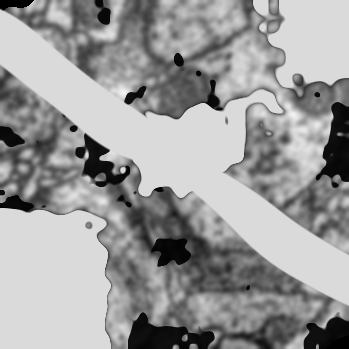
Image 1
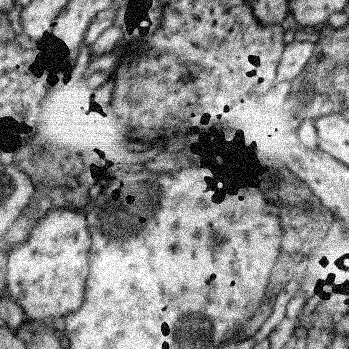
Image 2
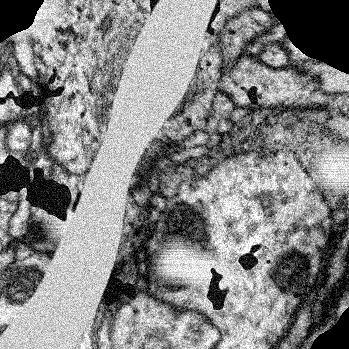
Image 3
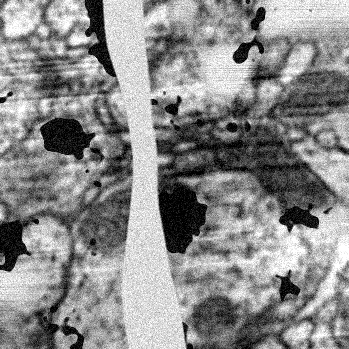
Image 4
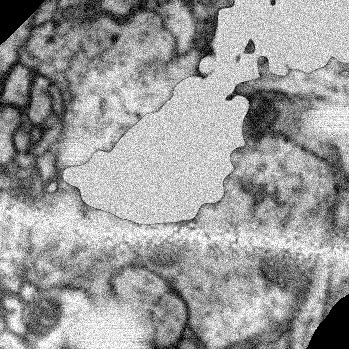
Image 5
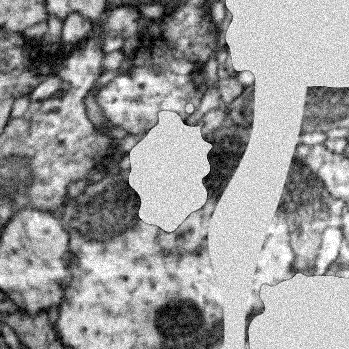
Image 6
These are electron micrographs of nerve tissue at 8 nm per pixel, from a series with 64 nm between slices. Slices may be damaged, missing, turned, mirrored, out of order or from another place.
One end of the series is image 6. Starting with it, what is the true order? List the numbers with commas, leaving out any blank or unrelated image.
6, 4, 5, 2, 1, 3

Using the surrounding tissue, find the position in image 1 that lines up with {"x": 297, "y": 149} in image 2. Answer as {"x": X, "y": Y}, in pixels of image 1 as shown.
{"x": 216, "y": 314}

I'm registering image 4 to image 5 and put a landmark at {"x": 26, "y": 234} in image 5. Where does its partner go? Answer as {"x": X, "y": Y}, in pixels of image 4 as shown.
{"x": 24, "y": 130}

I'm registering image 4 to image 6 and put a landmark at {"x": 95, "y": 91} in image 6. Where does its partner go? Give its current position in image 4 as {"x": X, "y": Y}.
{"x": 105, "y": 95}

